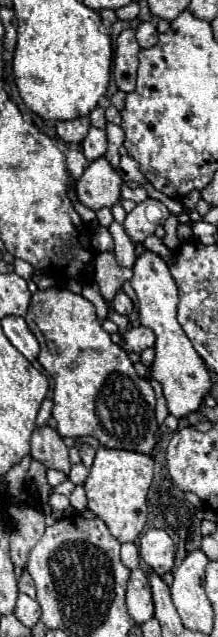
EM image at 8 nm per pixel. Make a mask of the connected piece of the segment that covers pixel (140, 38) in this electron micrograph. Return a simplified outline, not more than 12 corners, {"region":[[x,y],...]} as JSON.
{"region":[[155,22],[137,26],[137,42],[141,48],[157,44]]}

